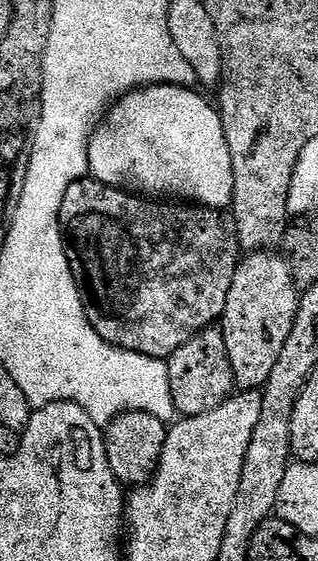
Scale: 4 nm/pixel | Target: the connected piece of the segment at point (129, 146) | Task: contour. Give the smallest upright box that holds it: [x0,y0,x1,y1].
[89,84,227,196]

